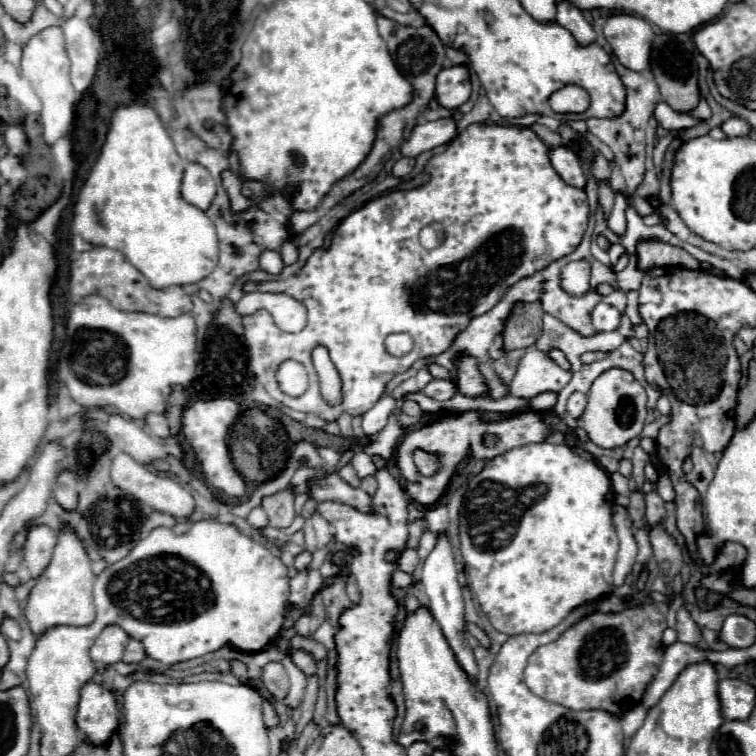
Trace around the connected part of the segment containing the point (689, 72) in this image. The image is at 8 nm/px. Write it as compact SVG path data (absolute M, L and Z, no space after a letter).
M660 34L654 40L654 50L652 50L652 74L660 86L662 100L676 112L690 112L696 108L700 100L700 90L698 90L698 68L694 66L692 50L688 50L676 34Z

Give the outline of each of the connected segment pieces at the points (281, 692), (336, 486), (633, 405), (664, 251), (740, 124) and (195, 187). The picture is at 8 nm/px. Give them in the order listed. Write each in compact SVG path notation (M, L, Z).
M270 662L264 672L262 672L262 682L268 688L268 692L276 698L276 700L284 700L288 696L288 688L290 688L290 680L288 674L284 670L284 666L280 662Z
M334 472L328 478L310 484L310 498L318 500L318 502L322 502L322 500L344 502L344 504L354 506L360 512L372 512L372 498L364 490L352 488L350 484L346 484Z
M610 368L610 372L604 372L594 380L588 392L588 406L582 414L582 426L588 432L588 438L600 448L618 448L642 434L646 414L644 388L634 380L634 376L630 376L630 372Z
M648 240L638 244L638 268L650 270L656 266L682 266L690 270L698 270L700 262L692 258L686 250L678 250L660 240Z
M730 118L730 120L726 120L722 126L722 132L726 134L726 136L746 136L746 134L750 134L750 124L746 122L746 120L742 120L742 118Z
M190 162L184 170L184 180L182 180L182 198L202 210L210 206L210 202L216 196L216 180L210 176L210 172L198 164Z

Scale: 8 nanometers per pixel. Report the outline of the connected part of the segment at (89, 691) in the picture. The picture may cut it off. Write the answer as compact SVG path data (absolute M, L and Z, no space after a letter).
M90 680L82 688L76 722L92 744L106 744L118 726L118 706L114 694L102 684Z

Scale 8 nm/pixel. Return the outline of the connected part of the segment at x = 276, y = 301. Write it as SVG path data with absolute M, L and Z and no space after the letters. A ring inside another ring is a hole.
M264 294L260 306L274 316L274 322L284 332L297 332L306 326L306 306L286 294Z

